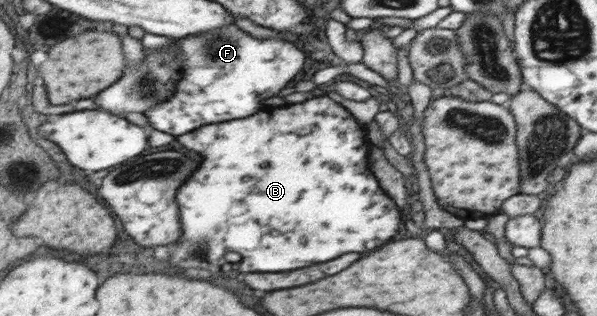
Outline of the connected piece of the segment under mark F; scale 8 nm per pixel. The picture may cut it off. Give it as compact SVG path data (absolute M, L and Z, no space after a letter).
M228 24L210 33L177 39L145 33L141 42L145 49L173 51L180 62L182 77L178 82L178 92L147 111L147 118L155 130L161 130L173 136L187 134L203 124L245 118L259 112L261 102L265 98L275 96L281 88L285 88L291 82L291 78L297 72L305 71L307 60L305 52L293 43L278 37L255 38L253 36L251 38L249 33L241 30L236 24Z

